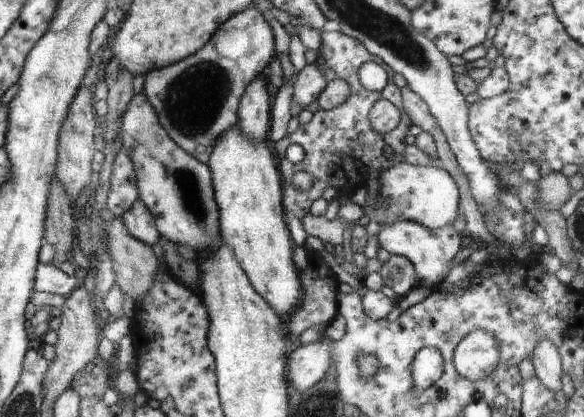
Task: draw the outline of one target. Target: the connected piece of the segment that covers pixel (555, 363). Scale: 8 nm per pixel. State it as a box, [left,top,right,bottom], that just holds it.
[530,337,563,392]

